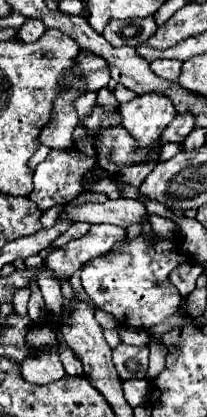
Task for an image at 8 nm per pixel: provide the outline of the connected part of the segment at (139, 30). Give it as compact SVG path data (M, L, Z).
M144 17L144 19L114 19L106 25L102 31L102 37L112 45L112 47L136 47L144 41L148 41L156 33L156 23L154 17Z

